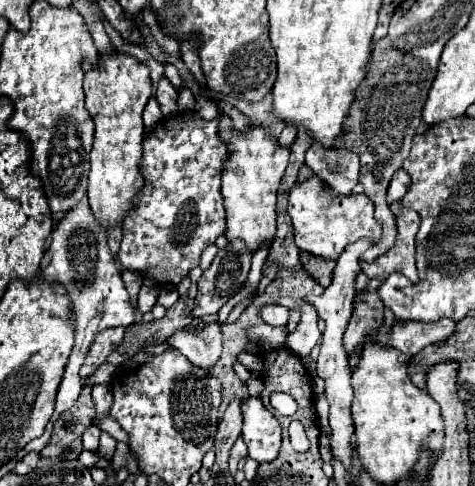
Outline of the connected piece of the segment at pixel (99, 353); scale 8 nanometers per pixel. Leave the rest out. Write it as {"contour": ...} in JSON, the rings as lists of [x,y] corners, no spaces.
{"contour":[[[110,327],[110,329],[104,329],[92,343],[88,355],[86,355],[86,361],[80,369],[80,377],[86,379],[88,375],[92,375],[104,361],[106,357],[122,343],[124,339],[124,327]]]}

